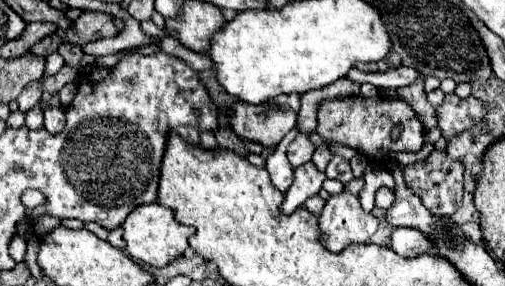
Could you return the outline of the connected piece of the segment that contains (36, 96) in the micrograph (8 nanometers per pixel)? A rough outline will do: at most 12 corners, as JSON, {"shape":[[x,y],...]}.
{"shape":[[40,80],[28,84],[16,98],[18,110],[28,112],[42,98]]}

